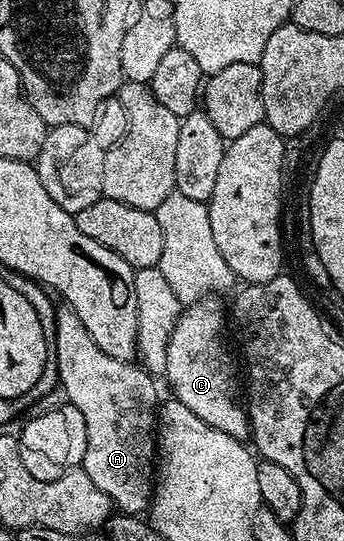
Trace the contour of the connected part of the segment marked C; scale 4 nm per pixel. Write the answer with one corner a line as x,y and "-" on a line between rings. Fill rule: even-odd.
216,296
203,298
181,313
166,348
163,377
172,385
171,397
186,404
198,420
206,420
210,428
218,428
218,432
226,432
226,436
244,440
250,434
248,412
245,403
236,399
236,366
231,352
224,350
226,306
219,300

